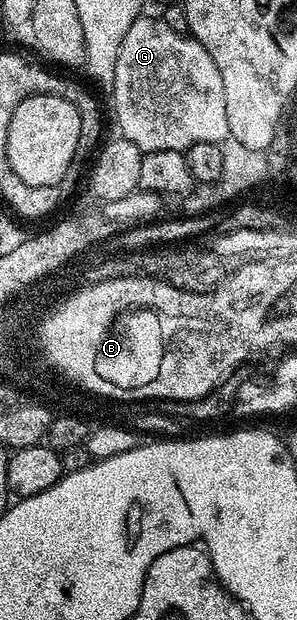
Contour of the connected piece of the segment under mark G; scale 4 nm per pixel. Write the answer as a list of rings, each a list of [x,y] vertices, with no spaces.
[[[141,16],[130,24],[118,60],[114,64],[114,80],[110,87],[112,110],[120,125],[119,137],[130,140],[143,153],[189,150],[194,144],[221,144],[229,138],[226,124],[226,92],[222,92],[222,75],[210,60],[210,52],[187,33],[174,32],[159,17]]]

